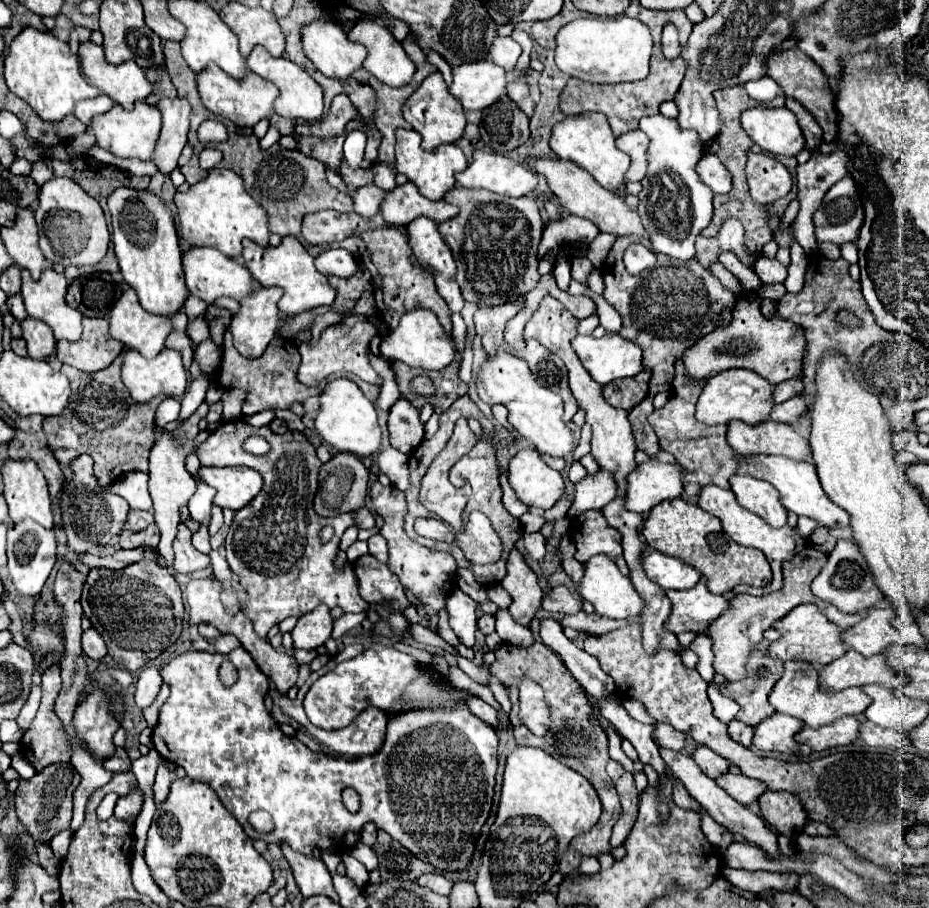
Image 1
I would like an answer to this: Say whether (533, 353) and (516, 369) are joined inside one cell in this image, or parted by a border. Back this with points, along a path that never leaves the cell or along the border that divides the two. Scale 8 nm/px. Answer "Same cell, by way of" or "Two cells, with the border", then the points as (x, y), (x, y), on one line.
Two cells, with the border (520, 355), (530, 367), (536, 382), (553, 390), (562, 397), (564, 401), (563, 419), (568, 423)

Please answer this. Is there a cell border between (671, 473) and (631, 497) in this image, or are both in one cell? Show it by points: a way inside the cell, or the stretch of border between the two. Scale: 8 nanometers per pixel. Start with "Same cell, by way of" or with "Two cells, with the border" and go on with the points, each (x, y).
Same cell, by way of (663, 485)

